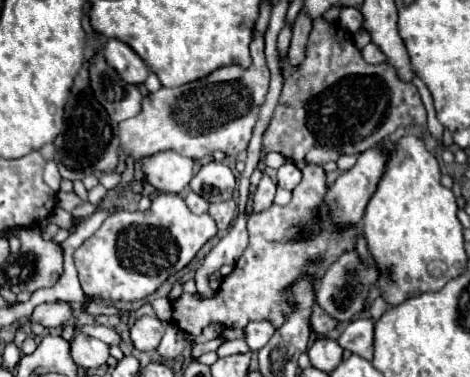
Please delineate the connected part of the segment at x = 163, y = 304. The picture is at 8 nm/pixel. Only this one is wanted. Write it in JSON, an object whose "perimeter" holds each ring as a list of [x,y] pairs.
{"perimeter":[[[155,298],[151,304],[153,304],[155,314],[157,314],[159,320],[163,320],[163,322],[171,322],[173,320],[173,312],[171,312],[173,308],[171,308],[171,302],[167,298]]]}

